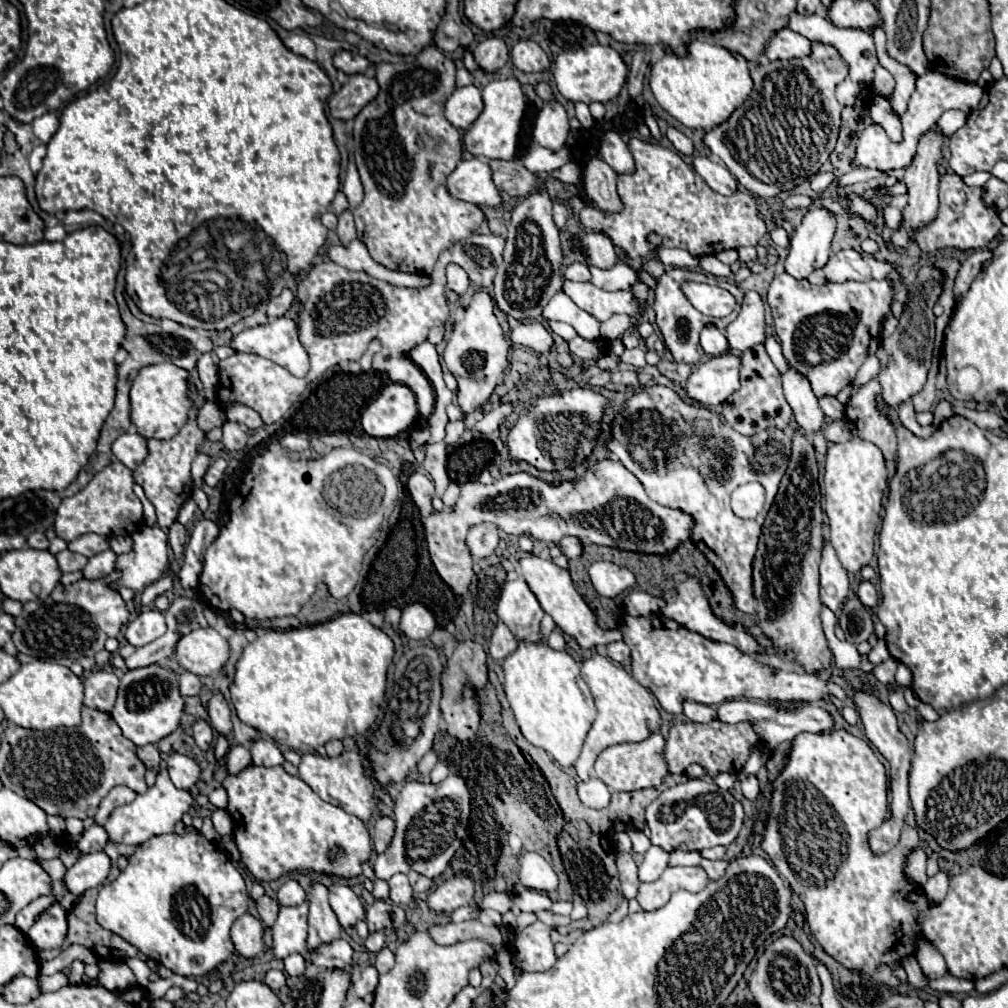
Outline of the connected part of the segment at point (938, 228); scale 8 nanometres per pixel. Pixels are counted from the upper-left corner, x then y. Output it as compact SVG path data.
M943 174L939 180L939 212L937 218L915 230L915 242L921 250L933 252L941 246L953 246L959 250L987 248L989 242L999 234L1003 222L999 214L989 208L983 200L983 188L969 188L957 174Z

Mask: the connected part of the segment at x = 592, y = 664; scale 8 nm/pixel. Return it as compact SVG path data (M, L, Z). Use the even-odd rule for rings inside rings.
M593 654L591 658L587 658L581 664L581 678L587 682L587 686L595 698L597 720L593 722L593 726L585 738L583 750L573 766L575 766L579 778L589 778L599 752L603 752L605 748L609 748L613 744L645 740L651 732L659 730L661 718L655 708L653 694L647 688L643 688L633 676L629 676L621 664L613 664L613 660Z

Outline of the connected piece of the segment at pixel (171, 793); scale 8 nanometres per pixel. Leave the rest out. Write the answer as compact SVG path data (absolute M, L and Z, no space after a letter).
M161 768L161 772L157 774L157 782L155 788L149 788L143 794L137 794L137 798L127 804L127 806L119 806L111 812L111 816L105 822L105 830L111 838L111 842L119 842L119 844L141 844L147 838L155 836L155 834L169 834L175 830L175 824L181 820L181 816L185 812L189 812L191 808L191 794L187 790L179 790L173 786L173 782L169 780L165 768Z

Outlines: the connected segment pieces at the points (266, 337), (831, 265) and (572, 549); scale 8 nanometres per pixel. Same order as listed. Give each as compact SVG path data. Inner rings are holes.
M275 318L263 326L245 328L243 332L239 332L231 338L229 346L235 352L247 352L247 354L257 354L257 356L269 358L269 360L277 362L279 366L287 368L297 378L303 378L309 372L309 356L305 354L305 348L301 346L301 342L297 338L297 326L291 318Z
M845 248L837 254L833 254L829 258L829 262L821 268L821 270L815 270L807 280L813 282L813 284L829 284L829 282L849 282L849 280L871 280L871 278L877 278L877 280L883 280L889 276L889 272L895 268L895 264L889 264L889 262L877 262L873 256L869 254L859 254L855 252L853 248Z
M565 536L561 542L559 542L559 548L561 552L567 556L567 558L579 558L581 556L581 540L575 538L575 536Z

